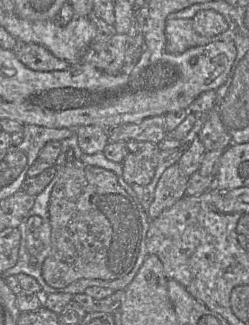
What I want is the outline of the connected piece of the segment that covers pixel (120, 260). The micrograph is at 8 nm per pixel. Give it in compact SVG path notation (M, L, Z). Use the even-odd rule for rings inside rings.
M69 150L66 154L66 157L68 161L71 162L65 164L65 171L63 172L62 177L53 187L49 201L49 222L51 227L50 250L42 264L41 274L45 282L50 287L57 289L65 288L79 280L91 279L112 281L123 278L129 274L134 267L142 242L142 222L137 202L132 200L128 193L120 186L117 176L113 172L103 168L91 166L79 160L74 160L73 156L73 151Z

